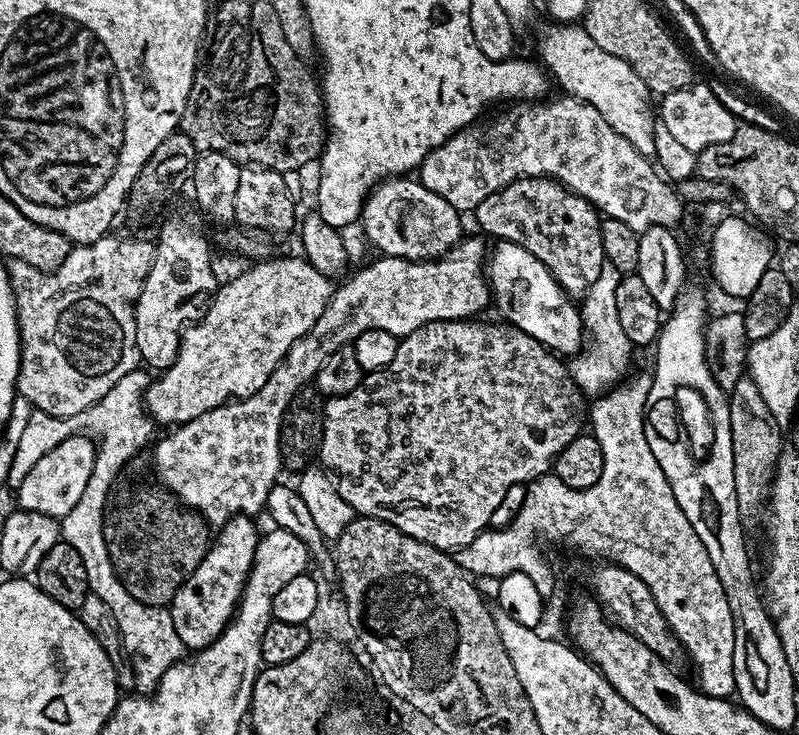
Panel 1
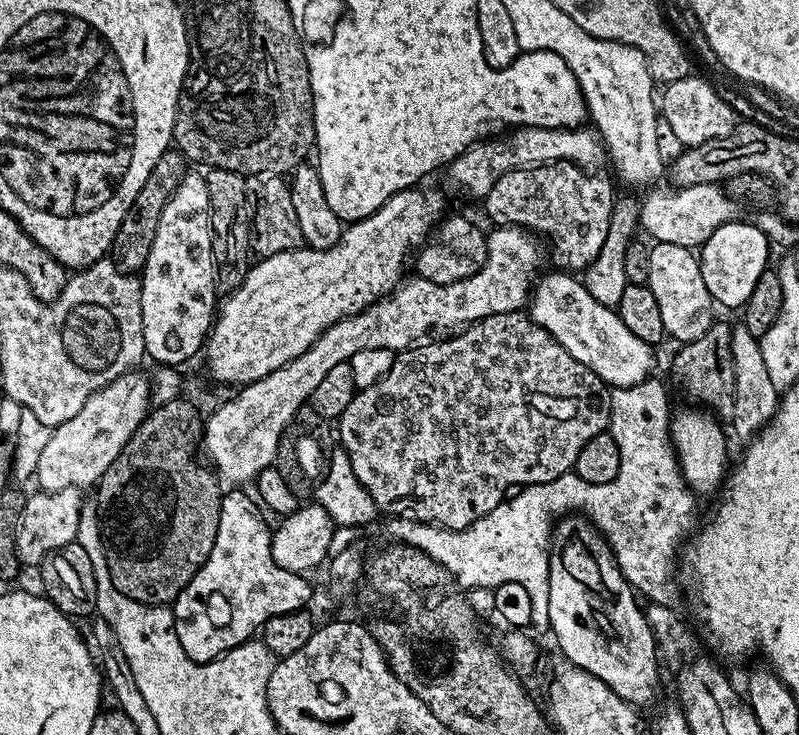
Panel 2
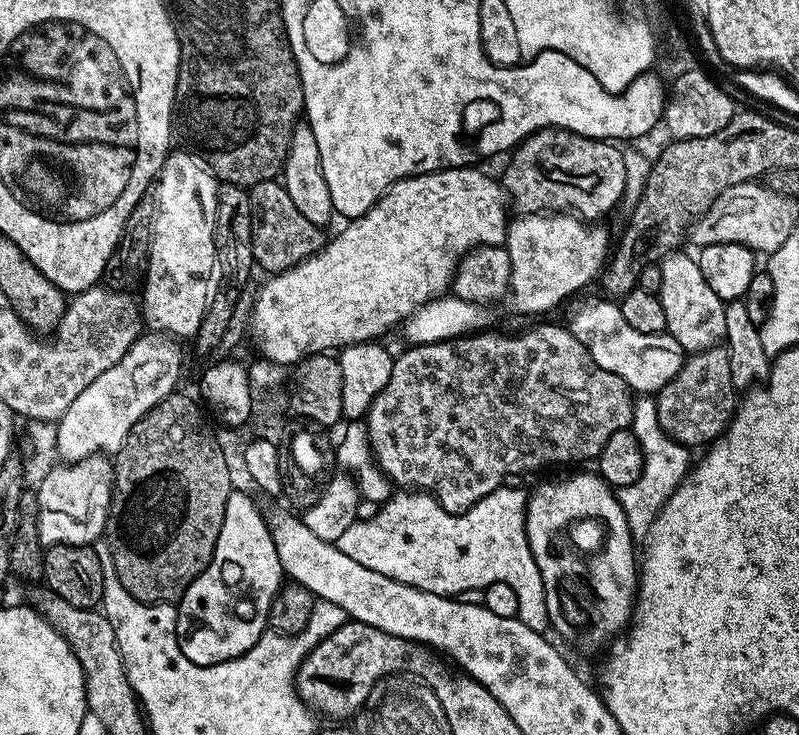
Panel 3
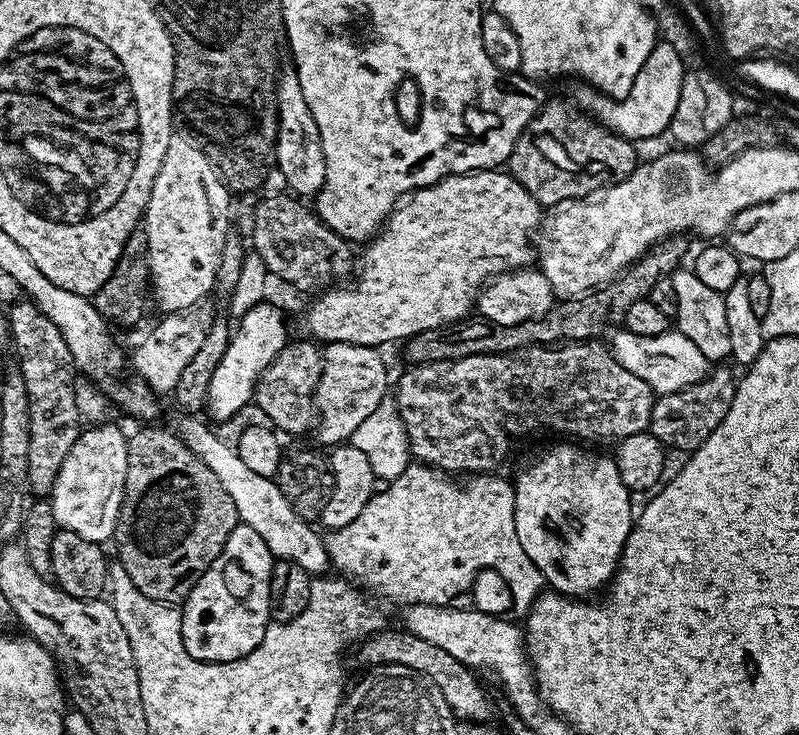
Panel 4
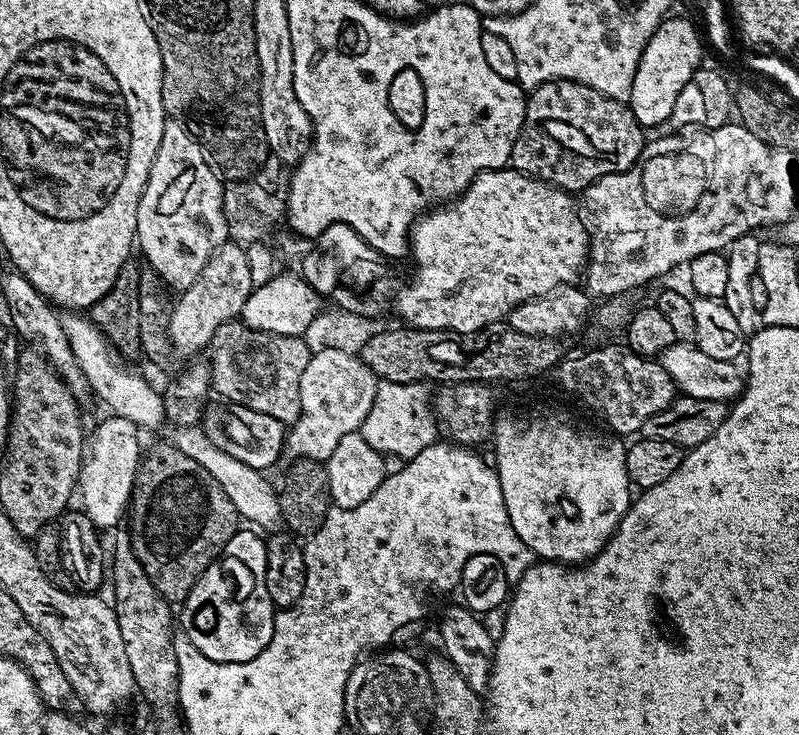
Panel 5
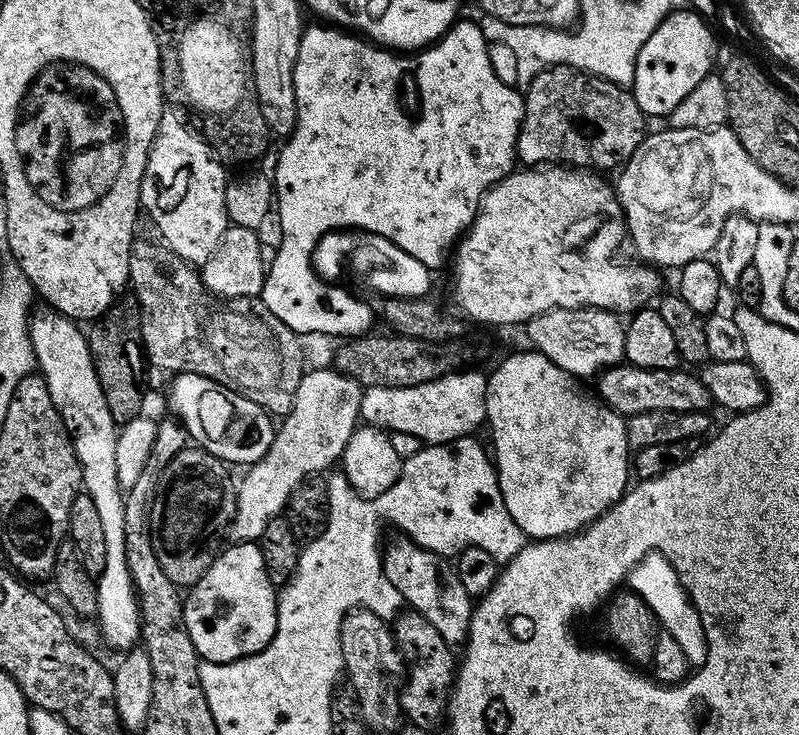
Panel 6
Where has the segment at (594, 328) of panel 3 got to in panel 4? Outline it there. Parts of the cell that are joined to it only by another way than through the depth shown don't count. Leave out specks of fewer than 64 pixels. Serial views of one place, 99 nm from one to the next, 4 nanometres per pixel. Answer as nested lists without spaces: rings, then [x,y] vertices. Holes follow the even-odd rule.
[[[627,330],[616,331],[620,332],[612,336],[612,357],[622,366],[626,366],[630,374],[649,384],[657,397],[681,392],[691,384],[708,377],[710,361],[702,354],[702,350],[698,350],[698,346],[694,346],[694,342],[690,342],[690,338],[683,336],[679,330],[669,330],[657,336],[643,336]]]

